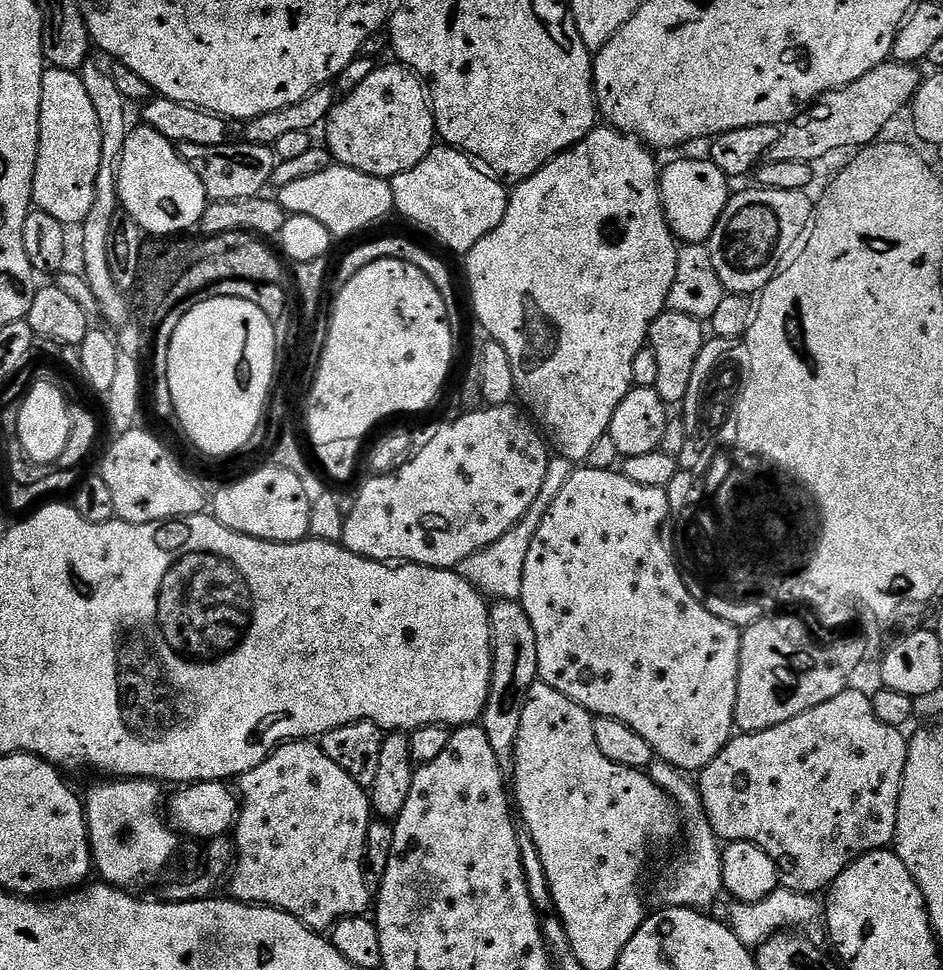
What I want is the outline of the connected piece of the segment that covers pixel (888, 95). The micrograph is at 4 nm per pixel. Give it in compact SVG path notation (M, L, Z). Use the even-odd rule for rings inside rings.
M889 62L879 64L870 74L862 74L858 82L850 86L838 89L837 92L826 92L819 101L811 105L810 110L805 110L796 117L795 120L783 125L778 142L770 146L766 157L767 163L774 162L802 162L812 164L820 160L823 156L828 156L831 152L840 152L843 148L859 150L867 148L869 144L877 143L885 135L886 129L893 123L892 120L900 111L907 109L911 105L913 96L920 89L922 76L916 73L917 69L910 64L898 64Z

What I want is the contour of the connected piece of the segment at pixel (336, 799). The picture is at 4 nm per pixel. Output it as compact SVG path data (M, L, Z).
M294 740L280 745L268 759L238 777L242 797L240 819L234 829L235 863L230 872L231 899L263 904L294 914L315 932L331 929L348 916L363 916L370 908L365 871L368 825L374 820L369 793L342 766L326 758L319 743Z

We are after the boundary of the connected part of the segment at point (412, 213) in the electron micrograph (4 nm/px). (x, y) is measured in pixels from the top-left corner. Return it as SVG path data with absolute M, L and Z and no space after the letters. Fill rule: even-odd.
M436 146L418 166L391 177L392 203L412 224L429 232L452 252L466 254L502 222L508 209L509 189L477 161L457 148Z

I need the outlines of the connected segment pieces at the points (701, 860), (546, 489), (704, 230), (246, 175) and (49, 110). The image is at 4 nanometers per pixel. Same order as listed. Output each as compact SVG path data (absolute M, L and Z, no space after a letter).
M663 762L653 763L650 769L650 775L655 784L663 792L668 793L677 806L682 817L682 828L686 833L688 831L688 853L681 858L673 870L672 876L676 882L676 888L668 892L668 904L672 906L687 906L697 910L703 909L704 905L710 904L713 900L722 896L724 892L724 867L720 861L722 855L721 841L716 839L714 830L704 813L704 803L700 797L699 787L692 784L687 775L681 772L679 768L670 766Z
M563 458L549 459L546 482L542 482L542 490L538 494L534 506L530 506L526 515L514 527L506 530L506 534L502 534L502 538L498 538L498 542L470 554L470 558L466 558L458 565L461 578L470 582L470 586L477 588L481 596L492 602L519 600L522 594L522 574L526 570L526 554L530 554L530 542L534 542L534 534L538 530L542 518L550 510L554 498L558 498L558 494L562 494L562 486L566 486L573 471L573 461Z
M677 158L673 164L663 165L660 174L660 197L666 214L666 222L681 245L704 244L711 241L712 231L724 208L728 205L729 177L724 175L718 166L714 166L711 159L685 160Z
M227 142L220 146L179 145L180 157L198 174L198 182L206 186L209 201L245 200L259 196L272 182L272 175L278 163L276 153L267 144Z
M49 67L42 78L42 106L40 107L40 137L38 138L38 162L34 170L34 186L32 187L32 203L37 209L50 218L58 218L65 226L83 225L86 214L90 214L90 206L94 206L94 190L96 189L96 179L98 178L98 166L102 162L102 130L98 126L98 114L94 111L94 106L90 103L90 94L86 94L86 86L80 72L71 72L61 68Z

